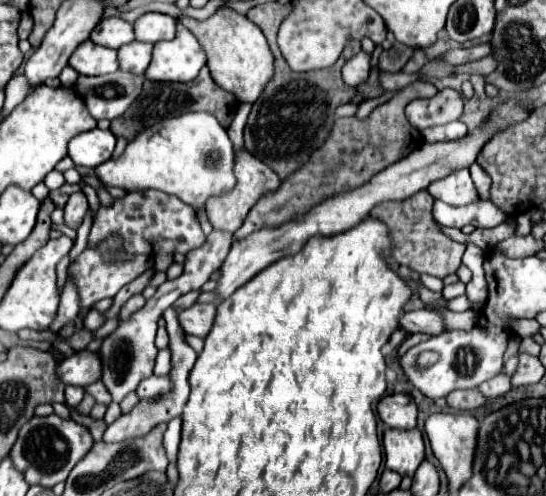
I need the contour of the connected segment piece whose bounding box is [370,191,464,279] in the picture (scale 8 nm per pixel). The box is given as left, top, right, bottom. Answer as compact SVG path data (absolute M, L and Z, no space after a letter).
M420 191L406 201L380 203L370 211L370 215L374 219L384 221L384 225L388 227L390 239L392 239L392 257L400 265L404 265L412 271L418 271L418 273L428 273L428 275L444 279L446 275L456 273L458 265L462 263L464 245L454 243L440 231L440 227L436 225L434 217L432 217L432 203L434 203L432 195L426 191Z

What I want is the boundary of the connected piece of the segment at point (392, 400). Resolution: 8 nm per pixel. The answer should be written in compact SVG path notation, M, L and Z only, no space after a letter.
M394 393L388 397L382 397L376 407L380 419L394 429L412 429L416 427L418 409L412 399L412 395L406 393Z

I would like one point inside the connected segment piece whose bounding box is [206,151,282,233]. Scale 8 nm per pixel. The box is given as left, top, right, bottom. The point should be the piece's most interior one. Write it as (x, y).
(227, 213)

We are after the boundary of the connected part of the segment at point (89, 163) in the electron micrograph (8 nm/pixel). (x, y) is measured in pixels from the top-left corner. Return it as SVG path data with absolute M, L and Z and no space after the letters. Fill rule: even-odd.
M96 127L76 135L68 145L68 155L74 161L74 165L94 169L112 157L114 145L116 137L110 131L102 131Z

